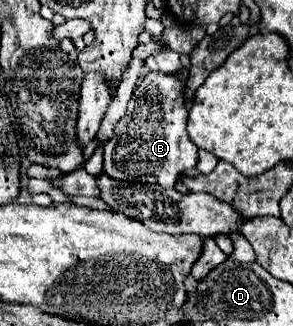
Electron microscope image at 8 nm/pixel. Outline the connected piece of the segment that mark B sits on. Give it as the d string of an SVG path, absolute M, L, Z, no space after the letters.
M146 71L138 83L126 115L118 121L114 137L104 147L104 173L116 181L174 187L180 173L196 167L198 147L186 133L188 105L184 101L182 75L162 75Z

